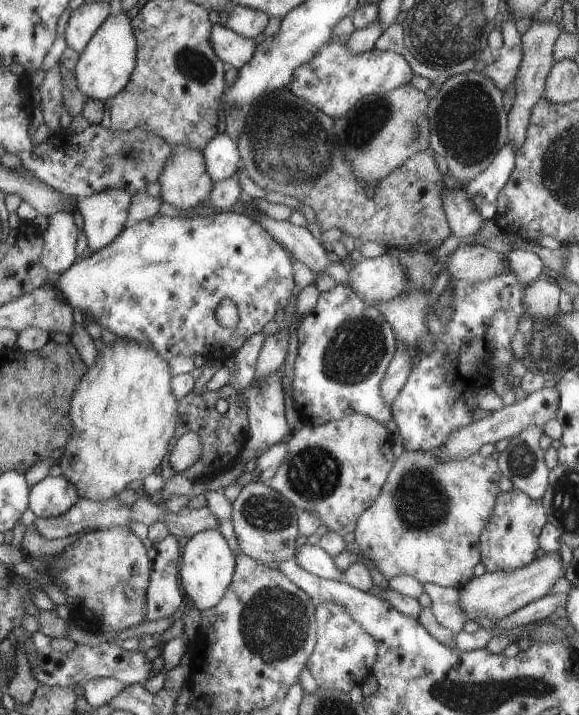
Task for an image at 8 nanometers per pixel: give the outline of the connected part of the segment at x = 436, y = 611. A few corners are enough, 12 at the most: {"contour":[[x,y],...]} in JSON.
{"contour":[[422,584],[436,621],[462,630],[458,589]]}

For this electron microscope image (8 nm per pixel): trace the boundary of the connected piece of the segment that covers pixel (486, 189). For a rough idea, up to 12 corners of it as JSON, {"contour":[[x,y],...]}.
{"contour":[[505,141],[487,170],[464,187],[483,218],[497,212],[498,192],[513,170]]}

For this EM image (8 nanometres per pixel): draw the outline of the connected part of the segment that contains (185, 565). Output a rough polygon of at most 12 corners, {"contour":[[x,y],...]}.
{"contour":[[218,530],[188,538],[178,573],[192,606],[218,604],[233,552]]}

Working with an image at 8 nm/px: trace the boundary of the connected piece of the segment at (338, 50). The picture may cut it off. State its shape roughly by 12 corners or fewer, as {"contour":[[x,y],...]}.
{"contour":[[329,39],[288,82],[331,118],[409,83],[397,51]]}

